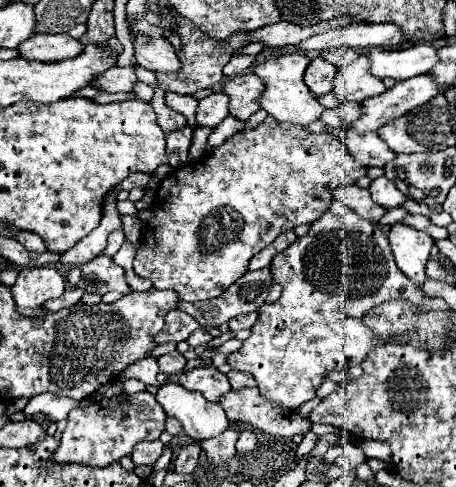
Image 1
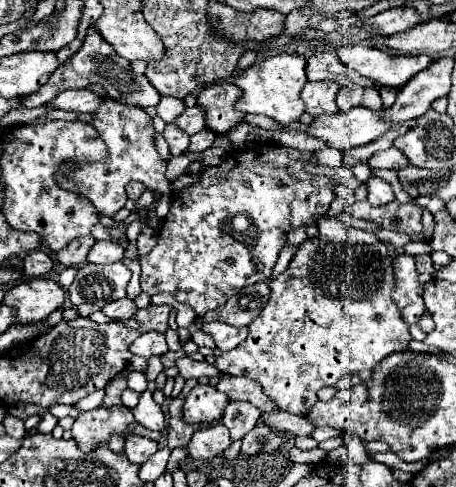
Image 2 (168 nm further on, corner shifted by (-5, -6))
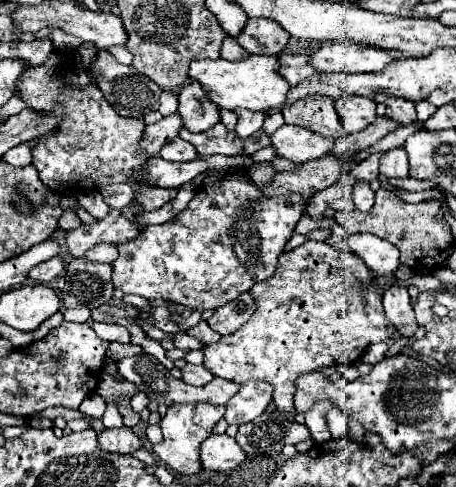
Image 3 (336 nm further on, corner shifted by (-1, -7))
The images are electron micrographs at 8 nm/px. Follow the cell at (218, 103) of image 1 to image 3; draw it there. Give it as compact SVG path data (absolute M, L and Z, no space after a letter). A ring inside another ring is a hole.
M179 113L167 115L155 125L147 125L145 127L145 139L143 139L143 151L147 151L147 155L155 157L167 141L179 137L181 127L183 127L183 119Z

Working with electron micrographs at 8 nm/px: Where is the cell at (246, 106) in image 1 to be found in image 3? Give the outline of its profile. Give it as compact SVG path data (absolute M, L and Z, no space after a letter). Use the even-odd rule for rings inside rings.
M197 81L181 87L179 113L183 115L185 129L193 133L207 131L219 123L219 107L207 97L207 91L203 91L203 85Z

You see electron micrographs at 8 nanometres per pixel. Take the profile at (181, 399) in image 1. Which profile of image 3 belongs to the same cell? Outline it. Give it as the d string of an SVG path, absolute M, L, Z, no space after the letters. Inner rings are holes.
M209 435L201 445L201 465L209 471L231 471L245 459L239 443L229 435Z

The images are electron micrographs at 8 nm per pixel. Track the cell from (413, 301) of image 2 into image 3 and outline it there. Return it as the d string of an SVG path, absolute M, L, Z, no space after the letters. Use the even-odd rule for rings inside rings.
M391 279L387 289L385 289L383 309L385 309L387 319L397 327L397 331L403 337L413 337L413 333L417 329L413 305L411 305L411 299L409 299L407 287L399 285L397 279Z

